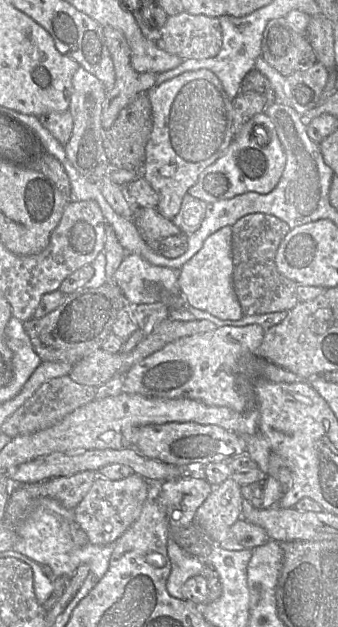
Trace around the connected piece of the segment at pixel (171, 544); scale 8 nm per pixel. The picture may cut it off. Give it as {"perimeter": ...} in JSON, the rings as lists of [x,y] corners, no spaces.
{"perimeter":[[[168,540],[168,557],[171,562],[171,572],[166,582],[168,593],[177,599],[183,599],[182,586],[195,575],[202,575],[205,561],[186,553],[175,541]]]}

